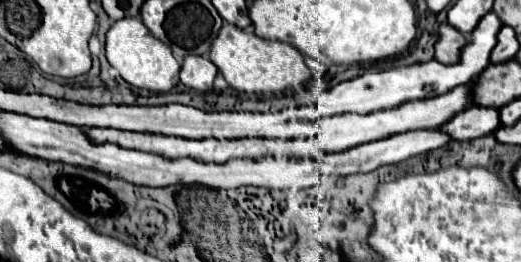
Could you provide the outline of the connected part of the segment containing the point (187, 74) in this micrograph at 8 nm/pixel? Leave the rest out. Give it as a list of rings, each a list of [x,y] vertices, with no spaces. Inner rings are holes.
[[[187,56],[181,66],[181,82],[193,90],[209,92],[213,88],[213,78],[217,74],[217,66],[205,56]]]

